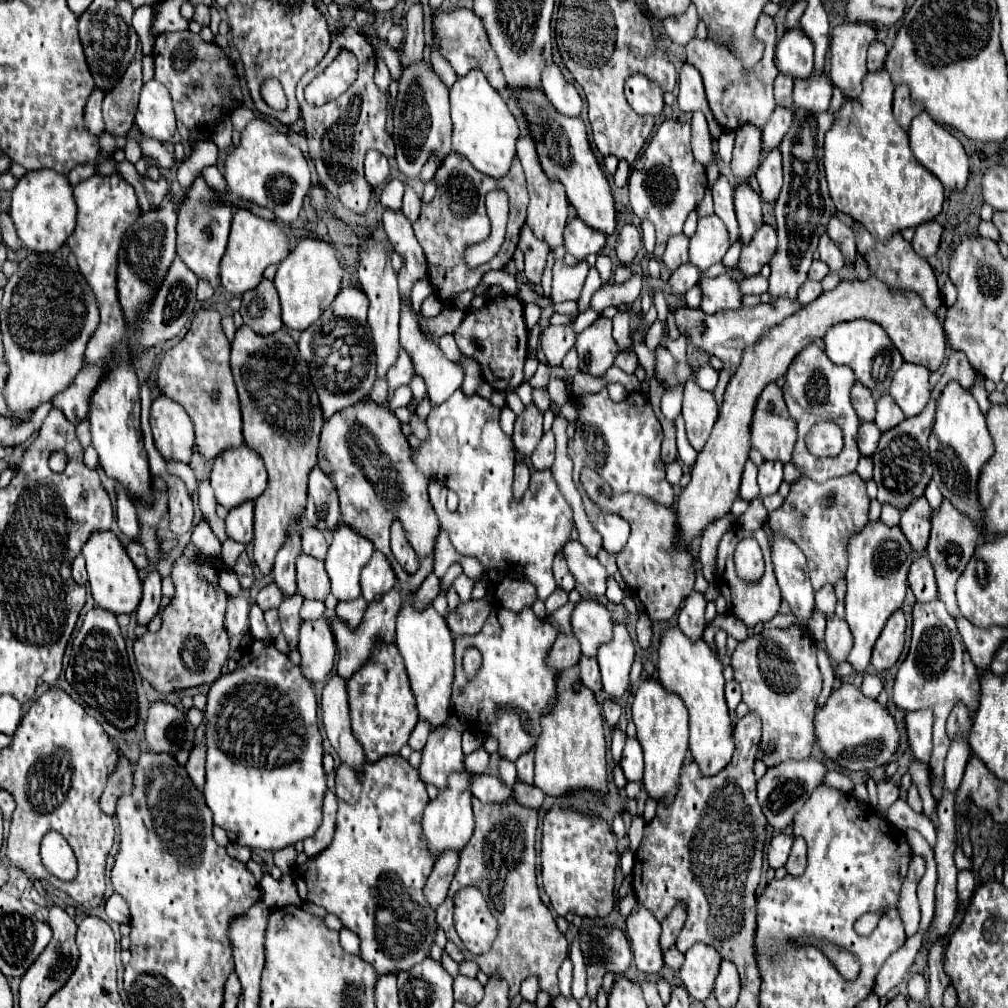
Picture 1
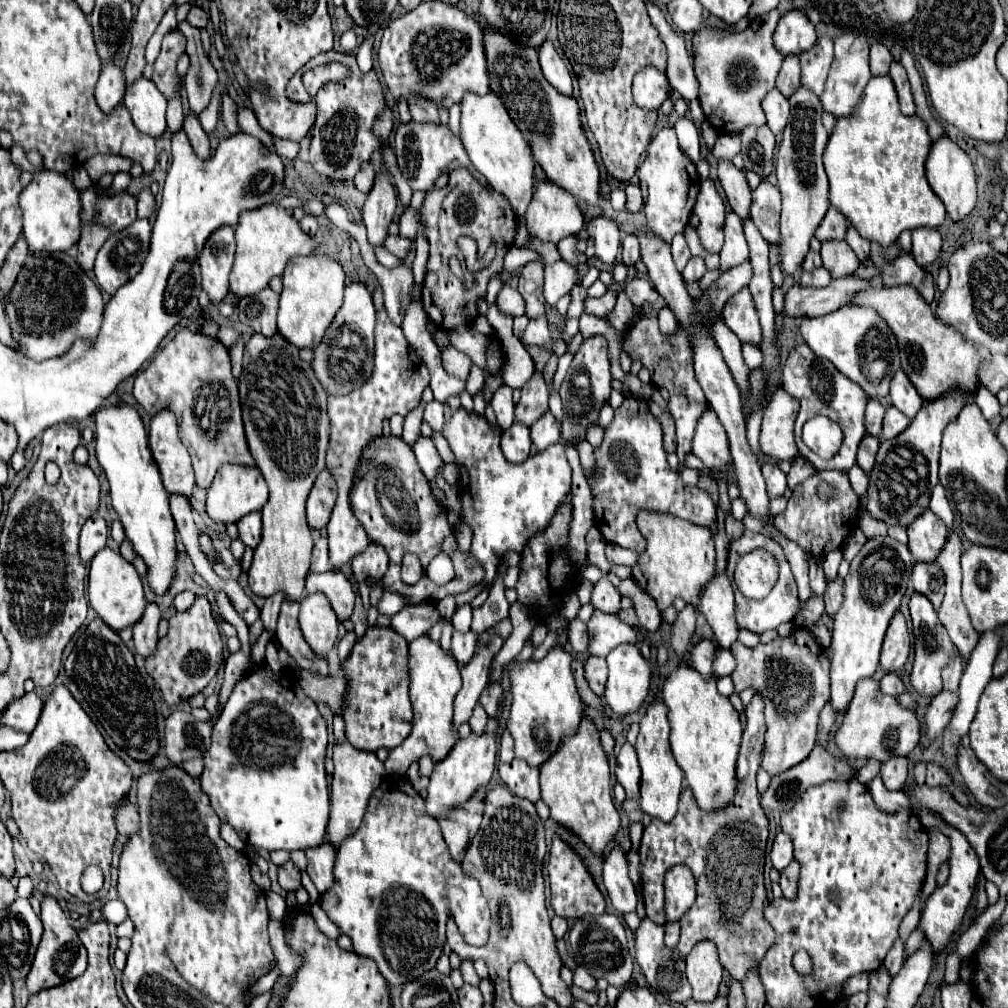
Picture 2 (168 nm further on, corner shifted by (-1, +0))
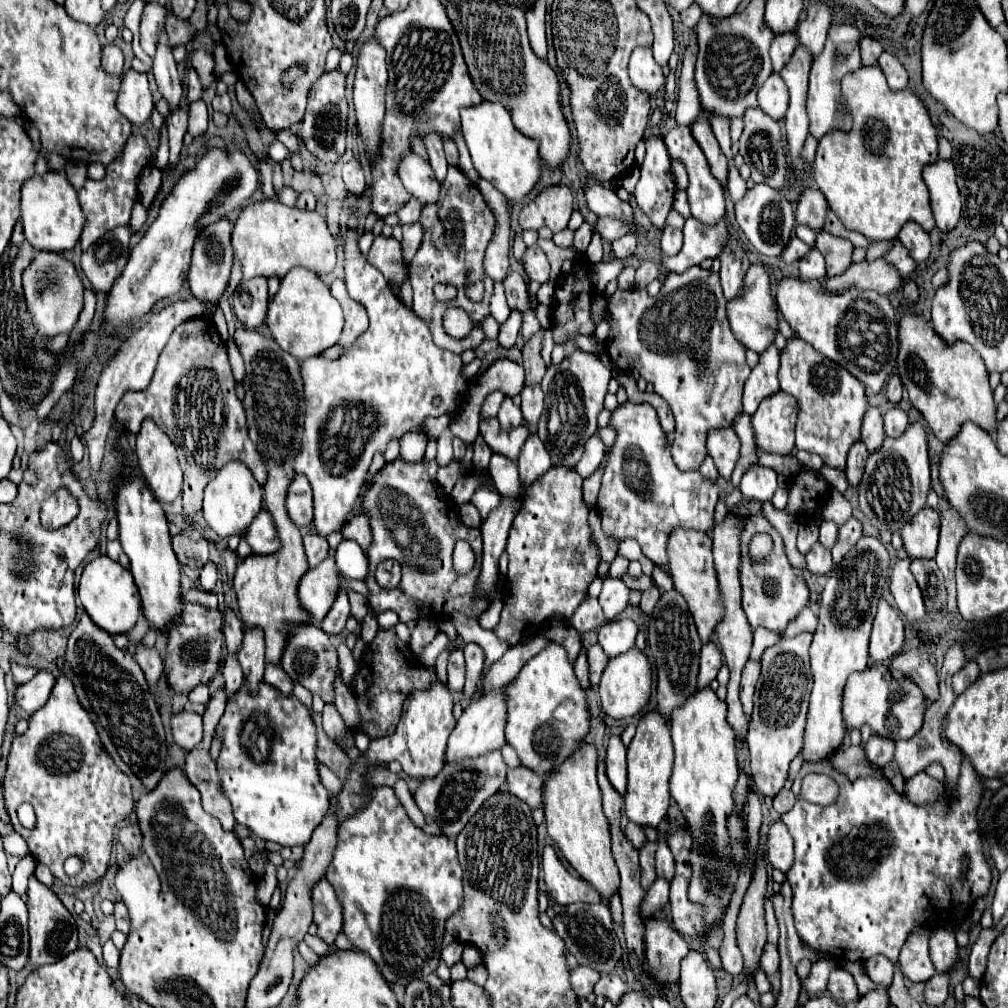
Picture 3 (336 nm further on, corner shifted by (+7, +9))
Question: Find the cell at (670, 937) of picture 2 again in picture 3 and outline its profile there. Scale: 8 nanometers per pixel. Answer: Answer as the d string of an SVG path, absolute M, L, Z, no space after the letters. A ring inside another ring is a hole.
M657 878L655 884L647 890L647 896L643 898L643 902L639 906L639 914L655 916L667 904L669 904L669 882Z

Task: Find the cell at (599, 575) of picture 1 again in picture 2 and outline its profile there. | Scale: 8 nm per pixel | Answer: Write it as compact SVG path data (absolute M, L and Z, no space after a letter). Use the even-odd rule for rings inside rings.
M601 579L599 583L595 583L591 603L595 605L595 609L599 609L603 613L617 615L621 611L621 595L619 595L617 587L611 585L607 579Z

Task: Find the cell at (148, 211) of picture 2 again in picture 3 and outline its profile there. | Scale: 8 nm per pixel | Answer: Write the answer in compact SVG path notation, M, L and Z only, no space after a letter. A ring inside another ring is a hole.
M135 200L135 204L133 204L133 212L131 212L131 222L129 222L131 228L133 228L133 232L139 230L139 228L143 226L145 218L147 218L147 210L145 210L145 206L143 206L139 200Z

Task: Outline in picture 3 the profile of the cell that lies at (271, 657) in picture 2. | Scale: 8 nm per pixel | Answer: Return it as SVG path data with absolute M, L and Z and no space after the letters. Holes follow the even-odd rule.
M265 664L265 680L269 684L273 684L275 688L279 688L283 694L291 694L293 692L293 682L287 676L287 672L283 670L281 664Z

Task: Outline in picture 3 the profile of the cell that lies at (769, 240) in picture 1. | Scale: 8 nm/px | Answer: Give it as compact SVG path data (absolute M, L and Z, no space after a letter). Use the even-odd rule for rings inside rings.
M693 266L683 274L669 274L663 282L657 298L651 298L647 290L617 290L607 300L607 320L611 332L605 340L613 364L621 370L639 370L641 376L653 384L655 392L669 404L675 416L675 442L671 444L673 462L681 470L697 470L707 456L705 436L711 428L727 428L733 418L743 410L741 392L751 372L745 362L745 348L735 340L725 318L725 296L719 284L719 276L705 276L701 266Z

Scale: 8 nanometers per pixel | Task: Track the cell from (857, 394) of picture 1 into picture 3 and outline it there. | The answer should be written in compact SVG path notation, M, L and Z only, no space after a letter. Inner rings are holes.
M869 406L861 426L861 442L867 446L869 452L873 452L875 448L879 448L883 438L885 438L885 432L883 432L881 412L877 410L877 406Z

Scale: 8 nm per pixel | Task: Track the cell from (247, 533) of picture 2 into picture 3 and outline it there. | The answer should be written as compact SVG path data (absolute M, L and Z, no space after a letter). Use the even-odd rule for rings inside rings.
M261 510L249 528L243 532L243 540L257 552L257 554L271 554L279 548L279 538L275 536L275 524L271 524L271 514Z

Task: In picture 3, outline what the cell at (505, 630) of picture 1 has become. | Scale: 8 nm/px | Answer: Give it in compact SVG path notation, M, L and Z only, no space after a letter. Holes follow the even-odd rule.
M549 642L535 654L503 692L507 702L505 740L513 746L521 764L535 770L539 776L571 756L575 744L589 732L587 696L575 678L565 648L557 642Z

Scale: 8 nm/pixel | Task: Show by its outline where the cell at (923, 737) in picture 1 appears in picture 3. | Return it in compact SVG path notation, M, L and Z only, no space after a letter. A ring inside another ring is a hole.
M971 660L965 668L961 668L957 674L953 674L951 686L953 686L955 696L961 696L961 694L965 692L965 688L977 680L979 674L981 674L981 672L979 672L979 666L975 664L975 660Z

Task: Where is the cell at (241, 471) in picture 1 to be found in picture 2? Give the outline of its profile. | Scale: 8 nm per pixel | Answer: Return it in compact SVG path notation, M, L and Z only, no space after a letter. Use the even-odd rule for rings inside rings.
M223 465L219 473L215 475L209 491L207 491L207 515L221 523L237 523L241 517L245 517L251 511L261 511L267 503L269 491L263 475L257 467L243 467L243 465Z

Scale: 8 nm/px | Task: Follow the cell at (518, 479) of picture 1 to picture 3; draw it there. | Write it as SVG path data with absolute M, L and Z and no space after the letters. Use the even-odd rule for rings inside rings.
M507 396L501 404L501 410L497 414L499 418L499 424L501 424L501 430L511 430L511 428L517 428L523 424L523 414L521 414L521 408L513 404L513 400Z

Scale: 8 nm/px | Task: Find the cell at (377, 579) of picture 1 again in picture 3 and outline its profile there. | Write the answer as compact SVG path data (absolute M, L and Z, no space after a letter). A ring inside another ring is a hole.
M357 514L355 518L351 518L351 524L347 524L347 528L343 528L341 534L345 540L355 540L363 550L367 550L373 542L369 520L365 514Z

